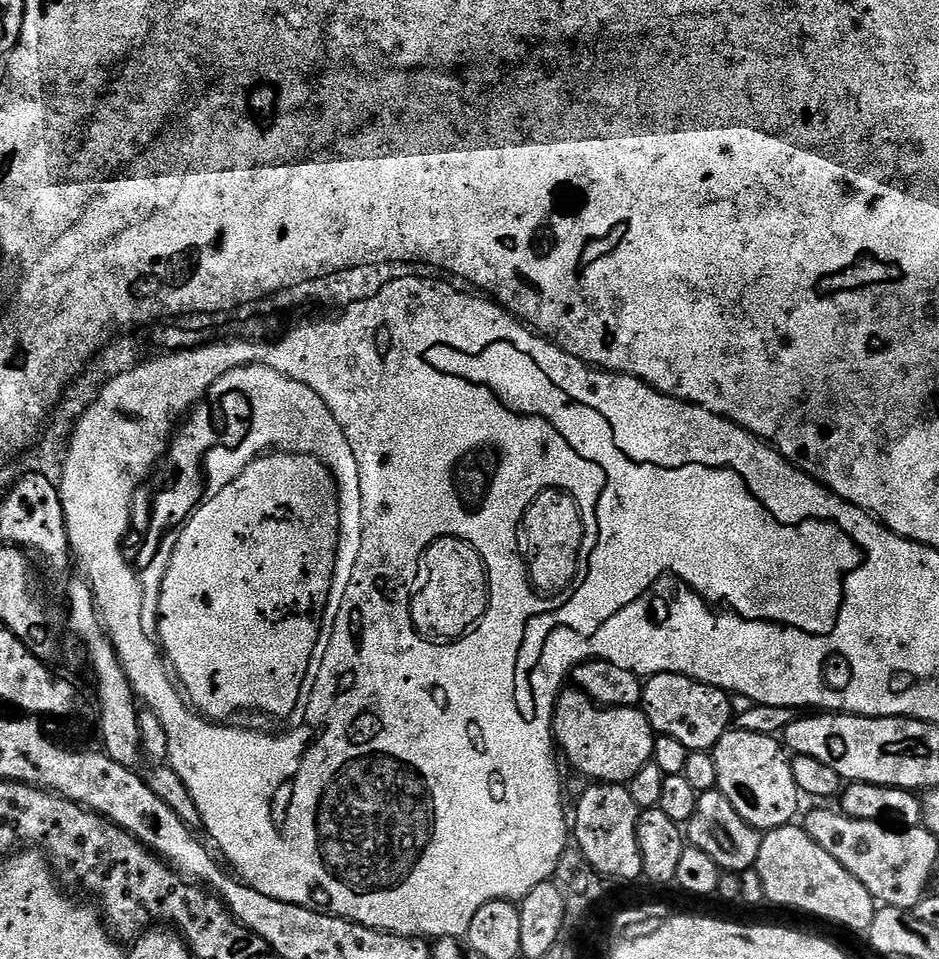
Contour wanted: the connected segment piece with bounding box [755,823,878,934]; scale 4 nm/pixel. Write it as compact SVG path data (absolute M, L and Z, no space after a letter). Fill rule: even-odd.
M790 823L784 828L773 828L763 833L762 850L758 850L756 873L762 878L764 899L770 905L781 904L784 908L797 908L824 920L833 920L852 932L867 933L878 907L870 890L843 868L836 859L803 827Z

